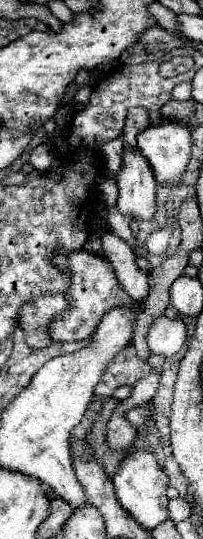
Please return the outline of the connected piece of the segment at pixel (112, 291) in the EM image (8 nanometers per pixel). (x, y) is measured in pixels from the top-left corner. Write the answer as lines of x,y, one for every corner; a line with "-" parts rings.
81,249
81,251
59,251
59,253
55,253
55,259
51,259
51,263
59,271
63,271
71,277
71,287
65,293
69,307
65,311
61,311
51,321
51,325
47,327
53,341
71,343
71,341
89,339
95,335
95,329
107,311
115,309
115,307
131,307
133,299
119,285
113,267
107,263
107,257
93,255
85,249

